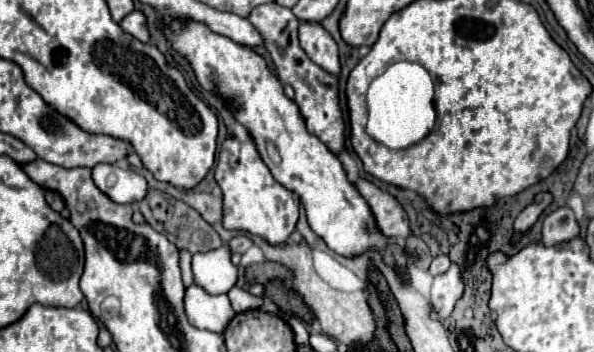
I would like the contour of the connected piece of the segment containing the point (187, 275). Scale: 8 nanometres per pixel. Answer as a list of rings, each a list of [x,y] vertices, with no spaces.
[[[181,250],[179,264],[181,264],[181,272],[183,272],[183,284],[189,286],[191,284],[191,254],[187,250]]]

